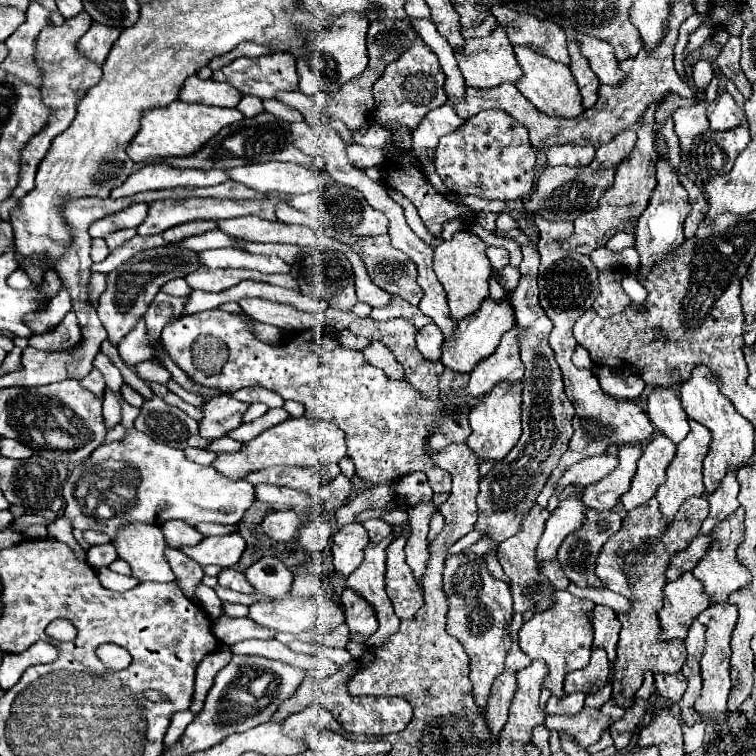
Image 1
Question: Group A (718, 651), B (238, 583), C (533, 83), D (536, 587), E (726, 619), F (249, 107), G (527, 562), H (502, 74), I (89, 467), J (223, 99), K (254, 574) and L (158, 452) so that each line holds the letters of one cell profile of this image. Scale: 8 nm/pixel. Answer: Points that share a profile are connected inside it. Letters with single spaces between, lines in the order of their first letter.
A E
B
C
D G
F
H
I L
J
K

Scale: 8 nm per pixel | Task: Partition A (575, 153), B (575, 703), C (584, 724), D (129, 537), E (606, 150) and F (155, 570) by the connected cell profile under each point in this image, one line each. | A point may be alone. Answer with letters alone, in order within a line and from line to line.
A
B
C
D F
E

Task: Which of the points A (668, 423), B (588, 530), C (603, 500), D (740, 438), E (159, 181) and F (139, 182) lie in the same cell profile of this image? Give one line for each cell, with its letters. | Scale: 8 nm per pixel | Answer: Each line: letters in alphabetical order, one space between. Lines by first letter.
A
B
C
D
E F

